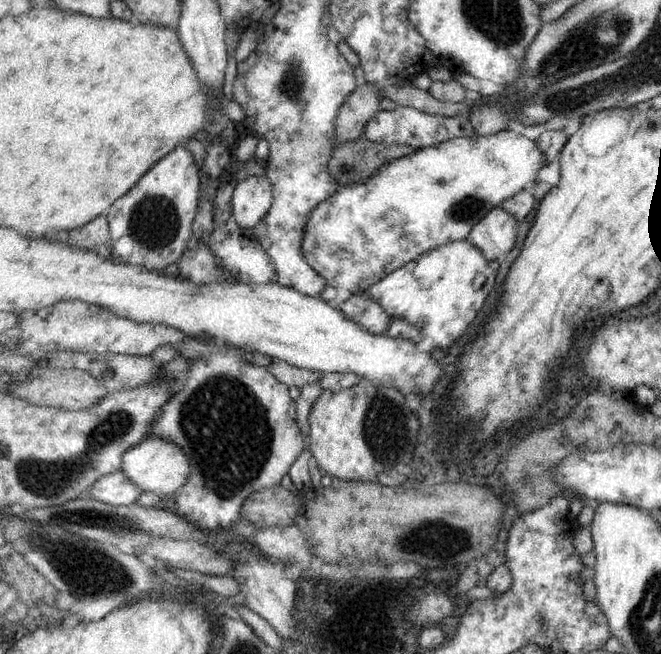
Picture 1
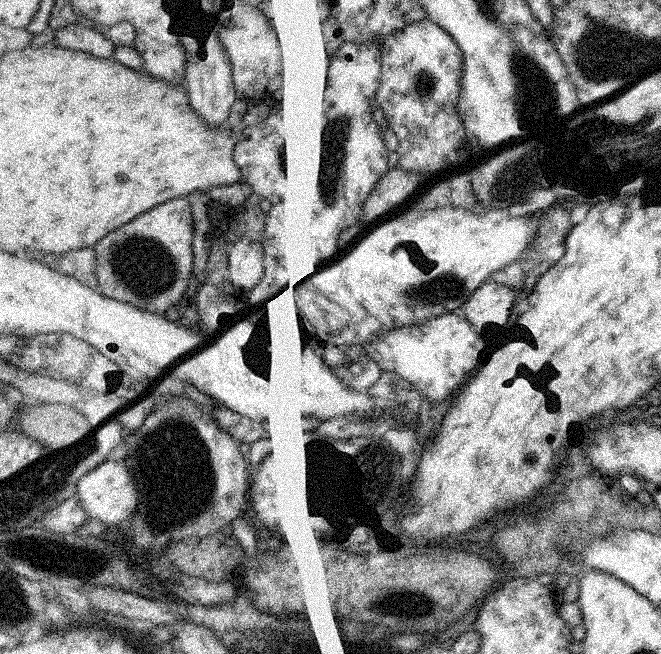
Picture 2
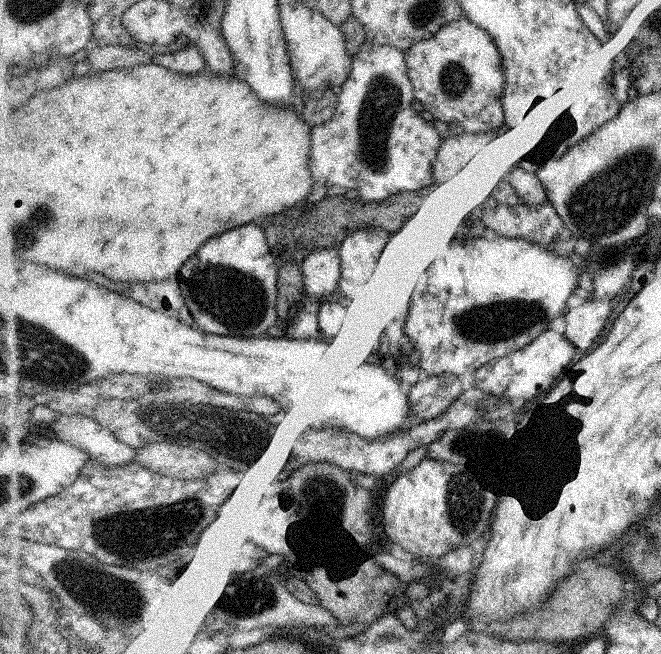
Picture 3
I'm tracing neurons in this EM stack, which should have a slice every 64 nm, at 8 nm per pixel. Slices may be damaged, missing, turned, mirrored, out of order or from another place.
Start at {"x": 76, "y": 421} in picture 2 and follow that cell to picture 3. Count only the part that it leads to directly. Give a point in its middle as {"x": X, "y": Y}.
{"x": 179, "y": 462}

